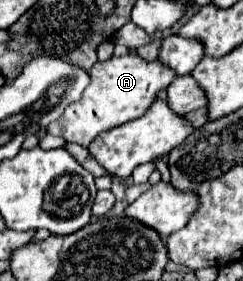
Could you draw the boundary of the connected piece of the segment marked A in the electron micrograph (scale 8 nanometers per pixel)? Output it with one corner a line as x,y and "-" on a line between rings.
129,53
125,57
111,57
103,63
97,61
89,69
89,77
91,83
83,91
83,97
77,103
67,105
59,121
53,121
47,127
49,135
59,135
67,143
79,143
87,147
99,133
141,117
151,107
157,93
169,87
169,83
175,79
175,73
171,73
171,69
163,67
159,61
147,63
139,55

